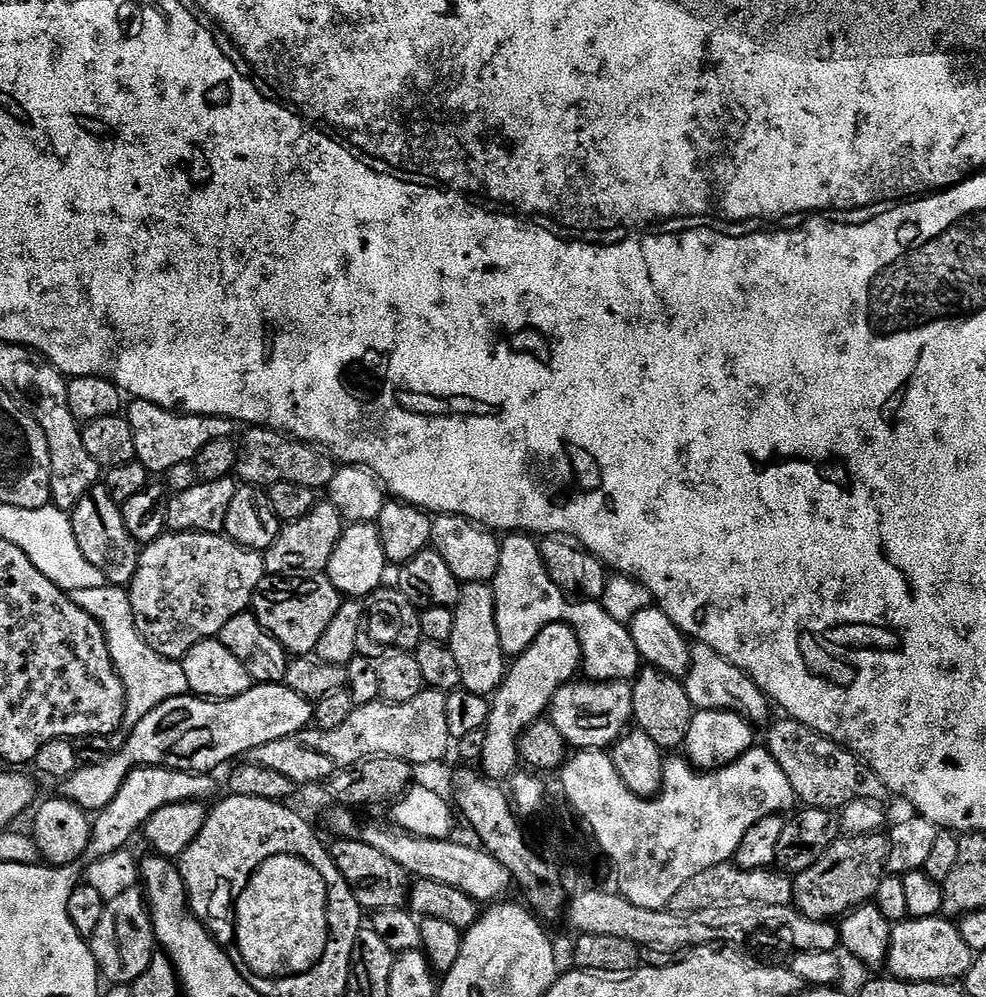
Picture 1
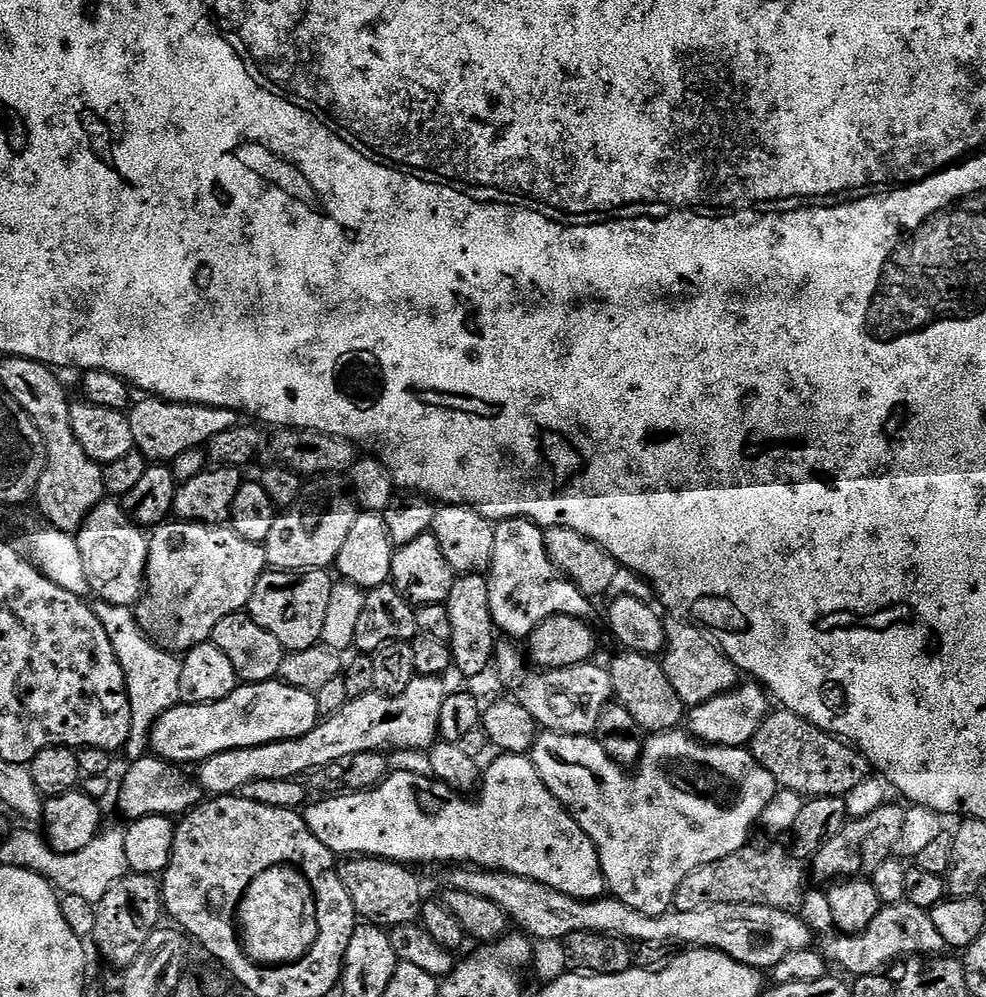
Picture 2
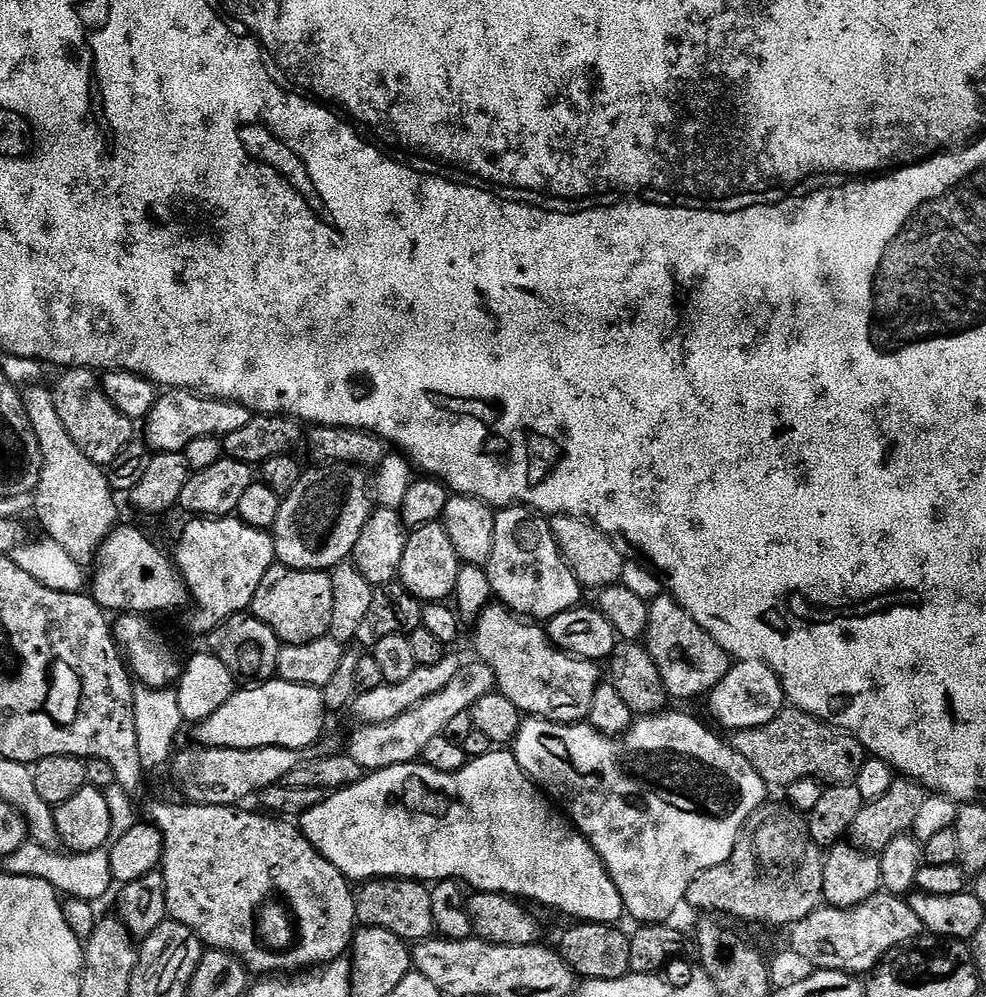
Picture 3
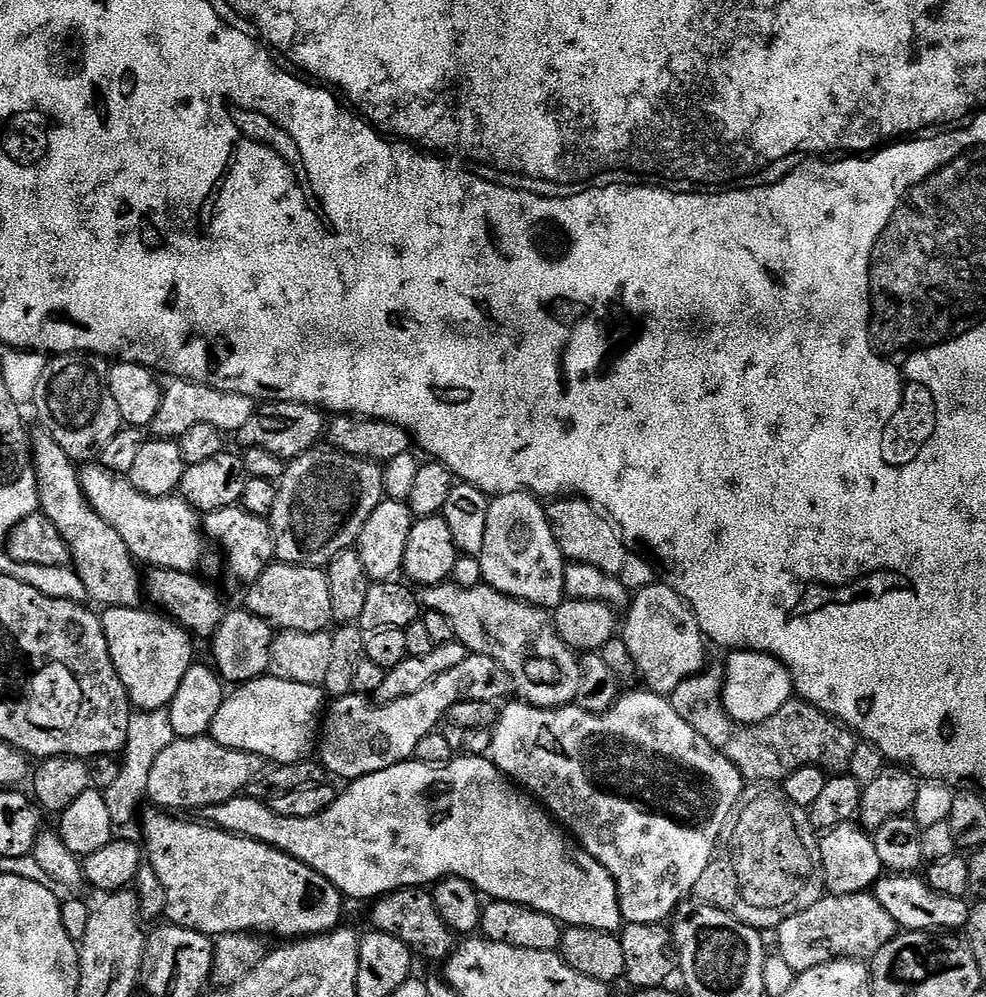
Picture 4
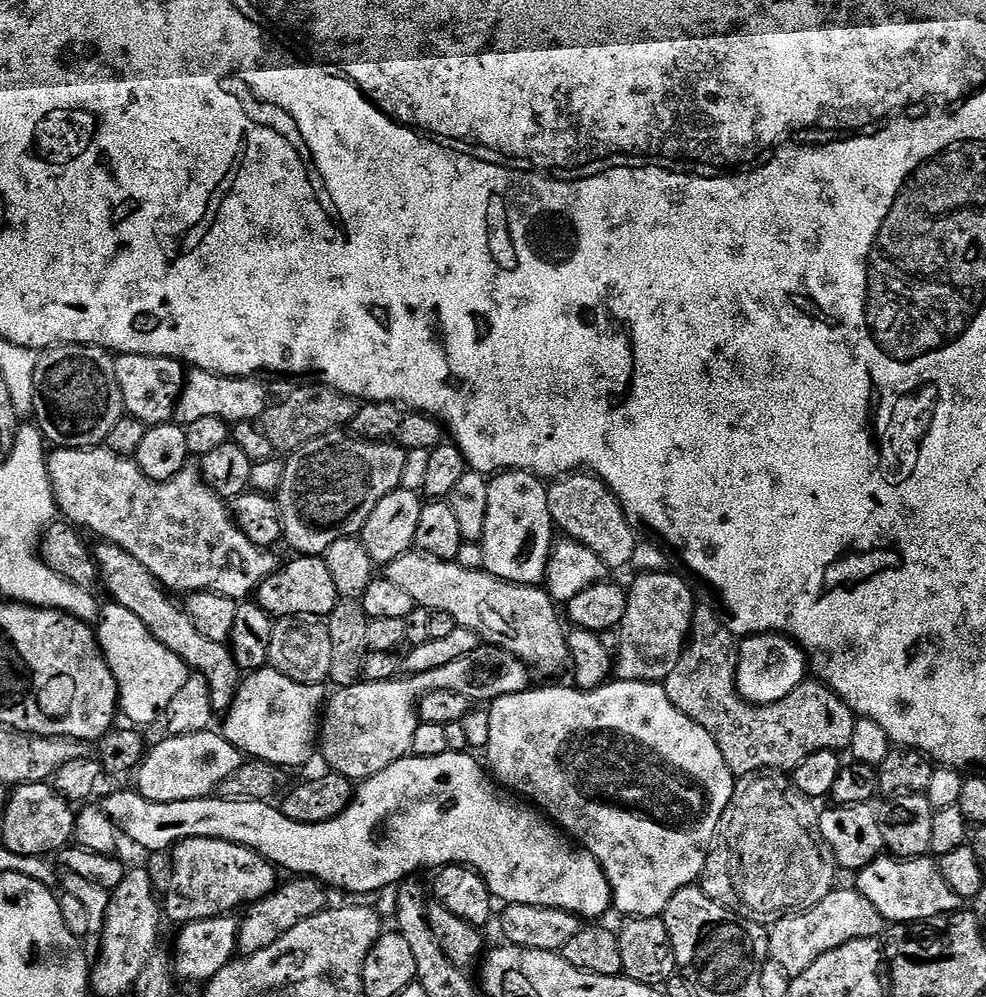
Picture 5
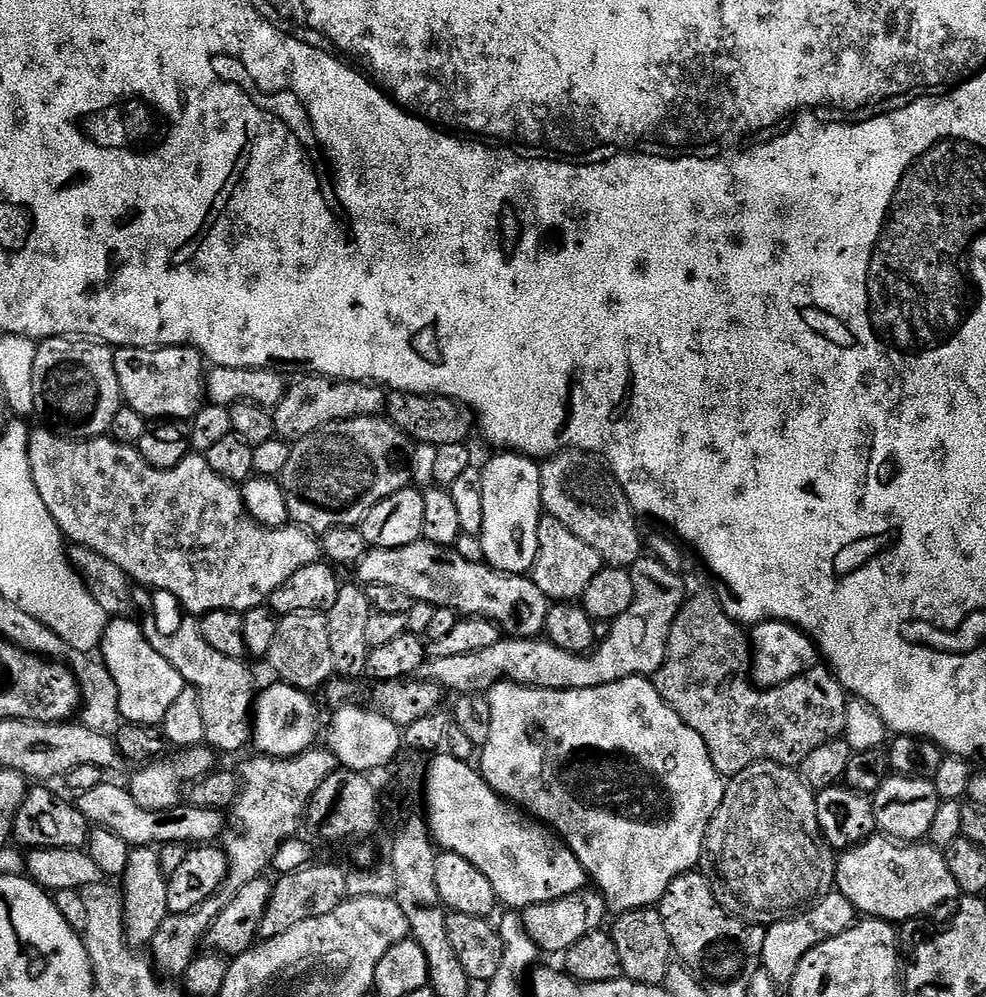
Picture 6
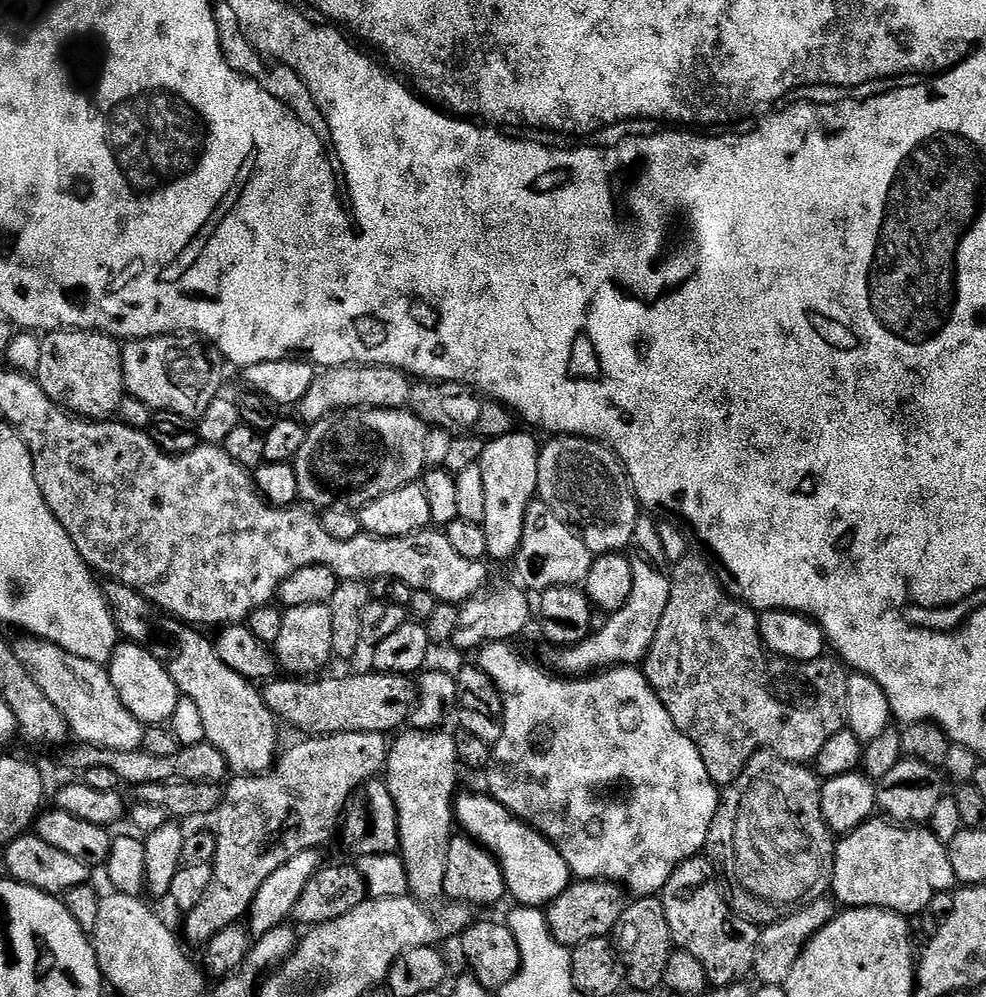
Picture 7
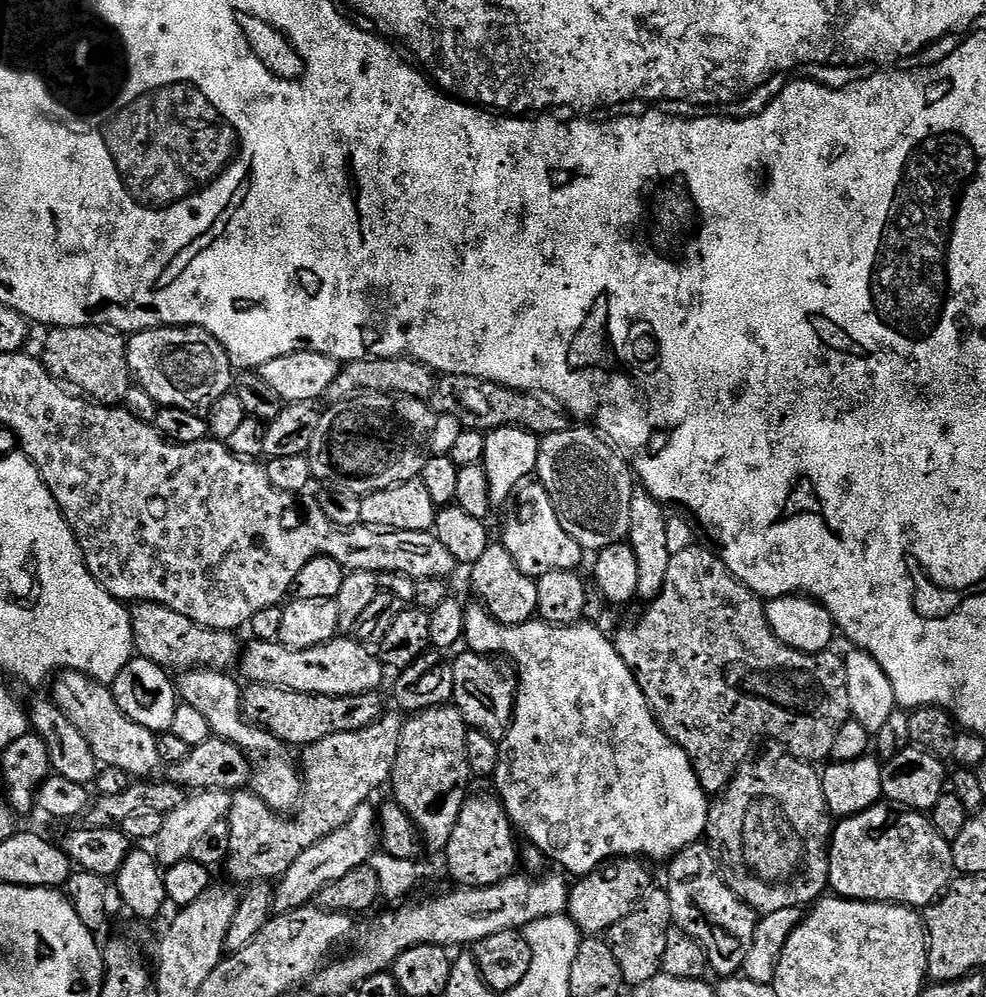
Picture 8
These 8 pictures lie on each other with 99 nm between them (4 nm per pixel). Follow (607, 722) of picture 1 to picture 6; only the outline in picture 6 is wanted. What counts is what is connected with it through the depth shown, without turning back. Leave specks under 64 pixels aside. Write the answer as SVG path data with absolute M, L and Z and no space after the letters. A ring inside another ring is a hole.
M423 538L416 540L410 546L401 548L369 548L355 565L355 579L361 585L381 584L395 586L396 589L410 594L412 601L432 604L435 609L449 608L464 618L479 618L490 620L499 626L501 633L517 640L530 640L539 637L546 626L550 601L538 590L538 586L527 575L515 576L509 572L498 572L487 564L471 564L466 562L455 550L440 548Z

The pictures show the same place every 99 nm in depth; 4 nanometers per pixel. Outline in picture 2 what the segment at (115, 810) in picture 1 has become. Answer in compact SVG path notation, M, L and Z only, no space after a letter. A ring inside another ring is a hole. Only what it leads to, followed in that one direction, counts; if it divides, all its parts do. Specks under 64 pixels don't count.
M145 756L133 759L128 765L130 766L118 792L118 808L127 821L148 816L184 816L206 798L202 785L195 777L190 778L185 769L167 760Z

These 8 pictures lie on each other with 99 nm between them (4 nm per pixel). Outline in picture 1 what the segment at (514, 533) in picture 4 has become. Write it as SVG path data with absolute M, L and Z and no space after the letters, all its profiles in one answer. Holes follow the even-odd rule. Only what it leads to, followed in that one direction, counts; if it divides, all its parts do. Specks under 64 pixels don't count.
M508 534L500 540L500 557L498 558L498 574L490 582L494 594L494 614L498 622L498 642L502 644L505 657L515 658L538 638L538 634L548 624L569 624L576 631L580 643L582 672L589 681L598 684L613 682L631 682L640 675L642 661L638 654L638 646L634 646L634 638L627 623L620 623L610 618L600 602L569 598L553 583L544 563L540 558L540 545L531 535Z

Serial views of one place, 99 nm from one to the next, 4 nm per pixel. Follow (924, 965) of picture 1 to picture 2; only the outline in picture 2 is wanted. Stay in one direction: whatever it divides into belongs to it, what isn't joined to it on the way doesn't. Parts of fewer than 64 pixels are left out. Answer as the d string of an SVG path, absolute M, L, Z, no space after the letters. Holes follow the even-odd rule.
M907 902L881 907L874 922L864 932L836 934L833 937L833 940L826 941L824 948L822 947L824 959L835 967L837 964L838 967L853 972L853 977L856 978L877 975L881 970L895 965L899 956L932 958L943 953L946 948L942 934L938 934L938 926L934 926L931 915L925 909Z

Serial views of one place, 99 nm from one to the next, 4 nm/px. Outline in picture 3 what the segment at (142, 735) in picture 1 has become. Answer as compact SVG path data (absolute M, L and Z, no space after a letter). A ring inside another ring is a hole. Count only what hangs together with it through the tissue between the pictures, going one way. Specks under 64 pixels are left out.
M279 678L245 688L248 689L234 692L226 705L197 725L197 741L203 747L256 749L276 745L302 752L321 736L326 717L321 689L286 683Z

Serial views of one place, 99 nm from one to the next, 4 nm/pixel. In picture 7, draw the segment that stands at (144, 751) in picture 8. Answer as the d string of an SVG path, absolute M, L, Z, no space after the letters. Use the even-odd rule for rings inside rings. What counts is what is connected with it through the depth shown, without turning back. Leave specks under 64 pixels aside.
M25 635L20 639L24 640L15 641L12 644L18 662L22 662L22 666L26 666L26 674L30 674L30 678L34 678L38 690L42 690L42 694L46 694L46 698L50 702L54 702L54 706L58 706L58 714L62 714L62 718L66 718L71 735L79 743L93 744L99 748L118 750L119 752L134 752L143 745L145 725L141 724L122 702L118 690L114 690L112 676L108 673L105 665L95 664L86 658L78 658L78 654L70 654L66 650L62 650L62 646L49 640L40 640L37 636Z

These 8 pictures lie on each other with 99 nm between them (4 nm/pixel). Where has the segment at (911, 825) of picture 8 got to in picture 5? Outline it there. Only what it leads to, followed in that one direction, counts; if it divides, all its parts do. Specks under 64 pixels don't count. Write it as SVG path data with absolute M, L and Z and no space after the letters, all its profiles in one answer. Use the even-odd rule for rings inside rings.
M881 854L877 860L870 862L870 866L855 873L854 880L855 891L868 898L885 921L892 923L893 920L896 926L912 924L915 920L936 920L939 916L951 917L962 908L960 896L946 886L940 865L932 858L901 860L891 854Z

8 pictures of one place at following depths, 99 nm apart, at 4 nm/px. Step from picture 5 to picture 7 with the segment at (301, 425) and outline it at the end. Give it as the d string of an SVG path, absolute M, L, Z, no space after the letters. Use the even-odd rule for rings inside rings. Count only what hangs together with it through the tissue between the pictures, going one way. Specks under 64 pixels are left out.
M343 364L337 368L317 371L310 390L302 394L294 412L305 425L311 426L335 412L344 412L347 408L405 409L412 386L413 381L407 372L385 364Z

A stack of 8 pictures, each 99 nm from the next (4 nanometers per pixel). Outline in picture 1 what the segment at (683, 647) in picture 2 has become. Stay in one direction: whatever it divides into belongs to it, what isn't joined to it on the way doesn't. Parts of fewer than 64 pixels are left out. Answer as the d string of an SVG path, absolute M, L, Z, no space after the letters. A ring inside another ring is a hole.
M696 644L690 653L688 675L683 677L682 683L693 709L702 712L736 712L752 726L758 726L767 718L770 709L768 697L741 668L735 668L705 644Z

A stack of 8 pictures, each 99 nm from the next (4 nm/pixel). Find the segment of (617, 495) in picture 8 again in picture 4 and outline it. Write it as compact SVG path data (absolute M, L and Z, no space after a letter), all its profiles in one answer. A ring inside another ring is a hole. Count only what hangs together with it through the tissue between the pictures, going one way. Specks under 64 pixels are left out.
M565 496L553 499L547 505L547 510L556 540L569 561L594 565L611 576L620 575L630 555L629 545L620 529L596 504L578 496Z

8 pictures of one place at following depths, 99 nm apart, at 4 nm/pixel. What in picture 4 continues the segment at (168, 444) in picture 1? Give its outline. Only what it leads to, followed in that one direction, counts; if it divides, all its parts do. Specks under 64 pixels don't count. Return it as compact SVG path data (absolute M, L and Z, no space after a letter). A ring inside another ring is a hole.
M176 378L171 383L167 385L162 406L150 425L151 431L160 438L181 438L186 430L201 422L210 422L210 426L218 426L226 434L239 434L258 410L257 401L246 394L218 390L208 384L199 384L197 380Z

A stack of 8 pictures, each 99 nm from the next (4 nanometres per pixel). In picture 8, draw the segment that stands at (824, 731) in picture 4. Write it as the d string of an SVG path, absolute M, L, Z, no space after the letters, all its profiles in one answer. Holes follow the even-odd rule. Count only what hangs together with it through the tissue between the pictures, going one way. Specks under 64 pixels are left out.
M693 546L690 548L683 548L680 552L672 554L672 561L670 562L670 570L666 574L666 583L664 584L664 589L661 590L656 599L651 601L647 605L648 608L644 612L644 617L641 618L637 624L632 624L629 628L624 628L621 630L617 636L614 636L614 643L617 650L620 652L620 656L627 664L632 668L632 671L636 673L636 680L640 683L640 688L644 691L644 696L648 699L648 706L652 709L653 716L656 717L658 723L660 723L661 728L664 729L664 733L670 737L671 740L675 740L681 748L684 749L684 753L692 759L692 766L696 769L696 777L700 779L700 785L704 788L705 792L709 794L719 794L727 788L728 783L731 782L734 777L736 777L736 772L740 768L741 764L745 763L749 759L748 751L752 748L752 743L755 742L759 736L769 736L772 740L777 740L780 744L785 744L787 751L791 755L795 756L797 760L806 760L809 762L817 762L816 760L827 761L832 755L834 750L834 738L838 738L838 730L842 730L844 723L850 719L850 694L846 690L846 666L844 665L844 656L838 654L835 656L835 651L829 650L826 652L799 652L794 650L790 646L786 646L779 640L779 638L774 634L774 630L770 626L770 622L766 618L766 610L764 609L765 601L761 597L757 596L756 593L749 590L739 578L735 576L733 572L730 571L727 566L724 565L724 561L720 559L719 555L715 551L712 552L708 548L700 548L700 546Z

